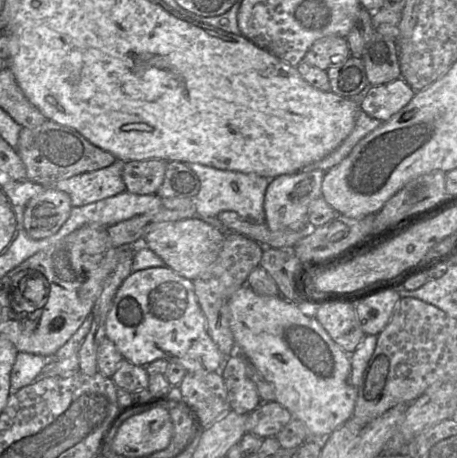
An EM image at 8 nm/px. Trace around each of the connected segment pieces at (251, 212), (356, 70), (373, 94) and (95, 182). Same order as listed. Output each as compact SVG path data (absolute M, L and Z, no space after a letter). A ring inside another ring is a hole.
M184 163L198 177L200 189L193 198L196 213L201 216L216 217L220 212L233 211L256 223L265 222L264 197L268 185L274 178L254 173L220 170L199 163Z
M349 56L346 61L333 65L327 70L331 92L344 98L350 98L360 93L369 85L362 58Z
M402 78L389 83L372 86L359 109L372 118L388 121L405 107L415 95L415 91Z
M116 160L109 167L78 174L49 187L67 193L72 207L85 206L126 190L122 178L125 163Z

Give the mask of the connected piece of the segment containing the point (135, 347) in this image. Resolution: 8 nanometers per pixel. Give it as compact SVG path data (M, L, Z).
M166 266L132 272L123 281L107 314L105 330L124 359L136 366L163 359L182 365L187 372L221 373L227 358L207 332L193 281Z

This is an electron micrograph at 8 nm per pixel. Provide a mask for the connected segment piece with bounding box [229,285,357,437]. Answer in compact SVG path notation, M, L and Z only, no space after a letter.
M243 285L231 296L229 300L229 309L231 314L230 327L233 333L236 351L248 359L257 368L266 381L273 387L275 402L287 409L293 419L301 421L305 425L310 437L329 436L333 431L352 417L357 399L357 387L348 383L348 377L351 373L350 354L345 353L331 339L326 330L315 319L315 317L307 317L303 315L294 303L285 300L281 296L259 295L248 285Z

